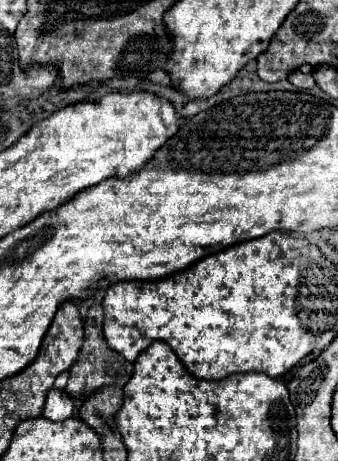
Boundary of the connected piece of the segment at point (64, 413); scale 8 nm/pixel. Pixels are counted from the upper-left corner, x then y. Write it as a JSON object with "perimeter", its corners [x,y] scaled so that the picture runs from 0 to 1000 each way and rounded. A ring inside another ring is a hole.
{"perimeter":[[[154,842],[136,859],[136,876],[130,876],[130,894],[124,902],[142,907],[142,911],[195,911],[219,898],[219,872],[213,863],[189,850],[189,846],[172,846],[172,842]]]}

